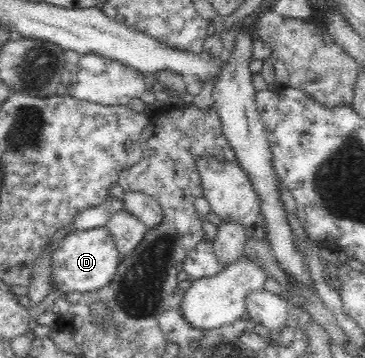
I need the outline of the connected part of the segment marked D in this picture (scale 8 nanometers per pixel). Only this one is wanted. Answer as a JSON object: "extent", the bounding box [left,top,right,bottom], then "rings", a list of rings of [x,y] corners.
{"extent":[52,227,123,295],"rings":[[[105,227],[69,233],[59,241],[52,254],[52,279],[62,295],[73,292],[87,293],[100,290],[111,283],[123,258],[119,248]]]}

